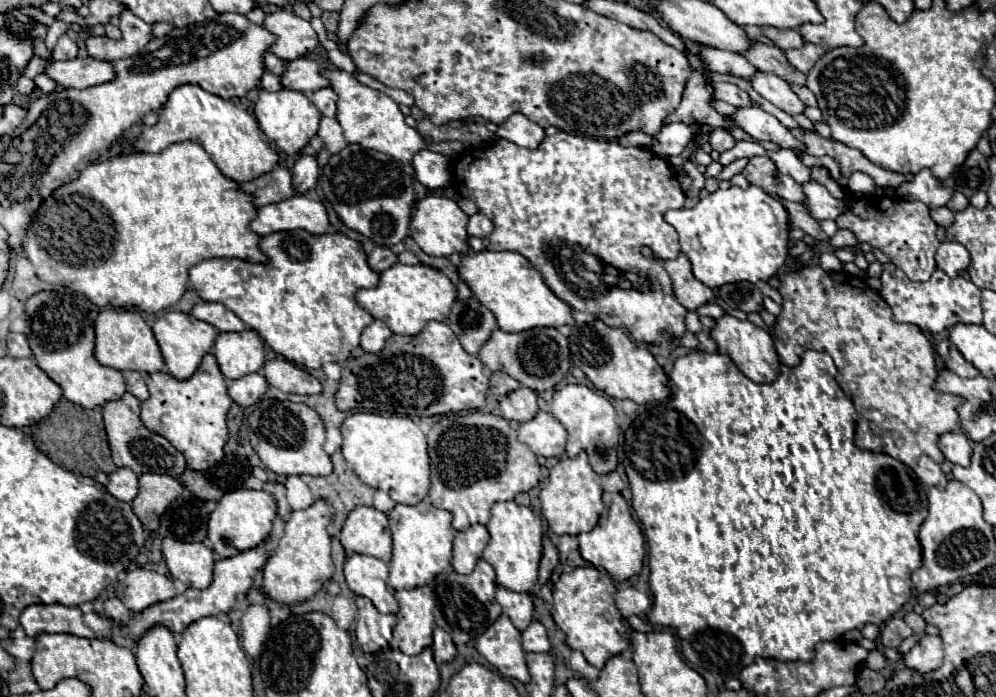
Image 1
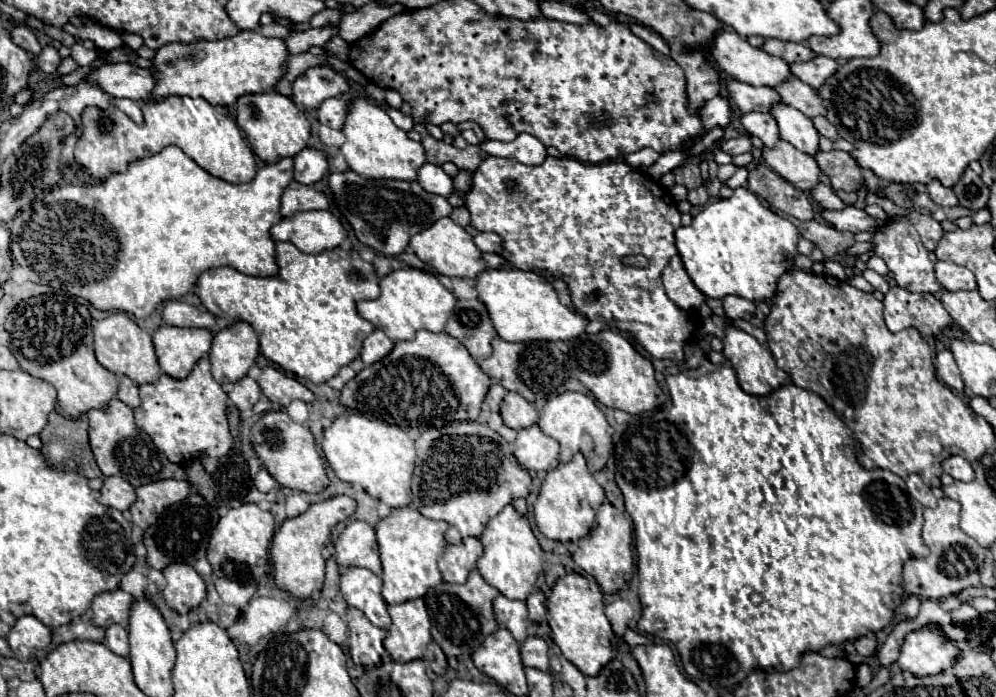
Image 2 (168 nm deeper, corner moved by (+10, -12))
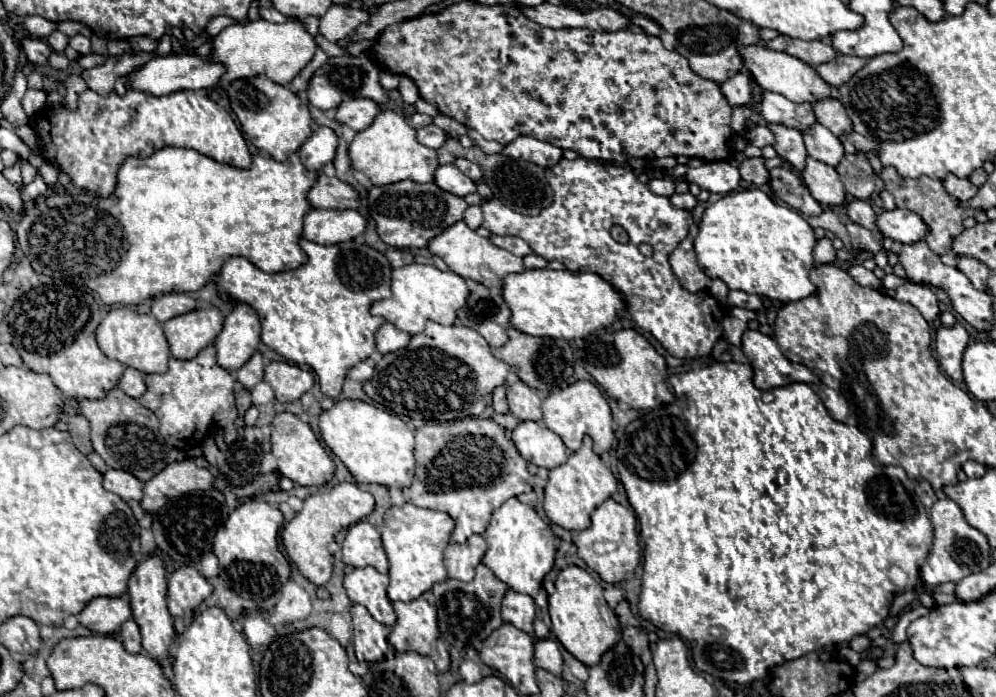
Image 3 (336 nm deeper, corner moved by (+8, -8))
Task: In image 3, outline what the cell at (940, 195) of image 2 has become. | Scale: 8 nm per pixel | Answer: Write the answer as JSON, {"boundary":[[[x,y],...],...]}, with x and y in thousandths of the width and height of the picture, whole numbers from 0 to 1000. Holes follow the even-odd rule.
{"boundary":[[[952,251],[948,257],[948,265],[950,265],[950,274],[954,280],[962,283],[964,288],[972,288],[982,277],[982,268],[978,268],[972,257],[966,257],[966,254],[960,254],[960,251]]]}

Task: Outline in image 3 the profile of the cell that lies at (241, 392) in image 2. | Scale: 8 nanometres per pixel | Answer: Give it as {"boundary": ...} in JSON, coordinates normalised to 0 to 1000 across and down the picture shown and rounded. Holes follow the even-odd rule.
{"boundary":[[[257,504],[257,506],[253,509],[253,515],[237,532],[237,544],[239,544],[247,558],[255,558],[255,552],[261,549],[263,541],[265,541],[265,512],[263,512],[261,504]]]}

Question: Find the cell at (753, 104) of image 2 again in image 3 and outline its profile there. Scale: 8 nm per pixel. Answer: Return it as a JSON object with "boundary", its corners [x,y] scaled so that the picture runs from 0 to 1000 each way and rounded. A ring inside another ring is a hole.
{"boundary":[[[765,133],[765,165],[771,176],[789,179],[801,188],[807,188],[819,176],[819,165],[813,148],[795,148],[781,133]]]}

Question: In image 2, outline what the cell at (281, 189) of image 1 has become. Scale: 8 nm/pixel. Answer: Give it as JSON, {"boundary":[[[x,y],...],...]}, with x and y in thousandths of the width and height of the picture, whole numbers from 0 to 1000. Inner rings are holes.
{"boundary":[[[293,260],[283,277],[281,308],[291,311],[293,306],[311,303],[311,300],[329,300],[327,280],[315,274],[315,268],[307,268],[307,265]]]}

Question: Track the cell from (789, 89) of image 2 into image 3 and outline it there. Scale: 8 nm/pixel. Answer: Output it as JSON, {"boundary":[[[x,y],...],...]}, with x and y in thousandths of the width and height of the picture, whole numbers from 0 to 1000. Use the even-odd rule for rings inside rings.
{"boundary":[[[827,142],[817,148],[817,162],[823,179],[833,185],[841,199],[855,191],[855,174],[847,156],[847,151],[841,142]]]}

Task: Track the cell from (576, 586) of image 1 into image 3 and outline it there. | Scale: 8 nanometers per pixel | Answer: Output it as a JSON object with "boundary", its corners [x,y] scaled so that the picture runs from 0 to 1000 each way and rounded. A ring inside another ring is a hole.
{"boundary":[[[578,811],[564,816],[556,836],[558,851],[550,859],[554,908],[566,925],[566,931],[572,934],[588,957],[600,954],[604,937],[608,937],[608,931],[614,931],[622,920],[622,894],[604,854],[604,836],[588,816],[582,816]]]}

